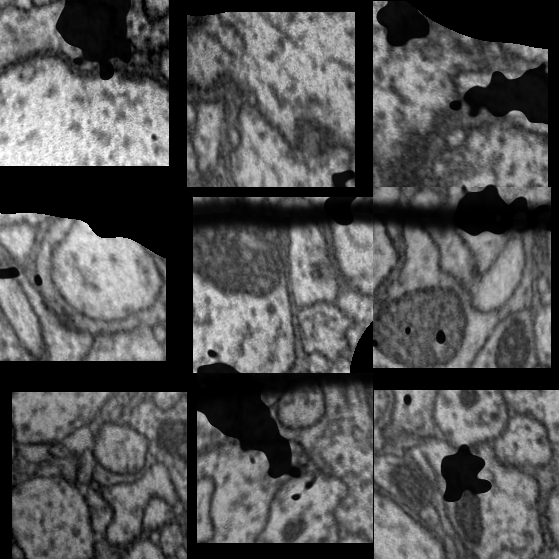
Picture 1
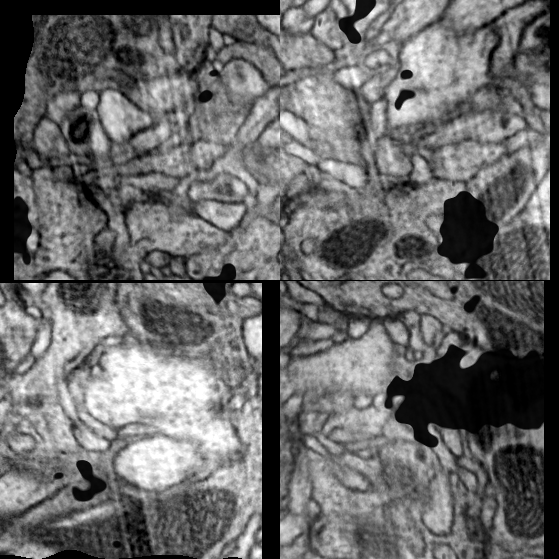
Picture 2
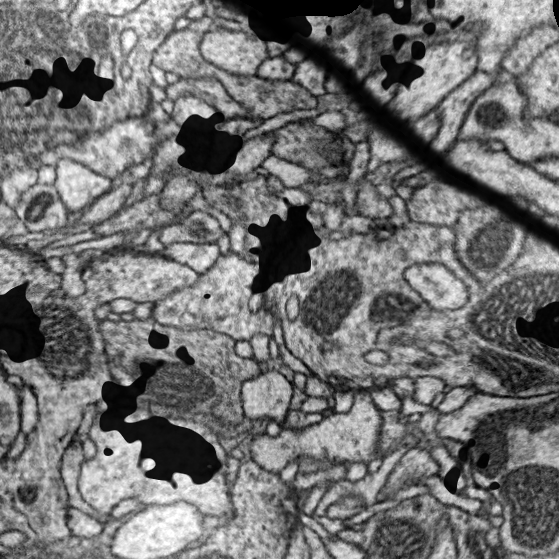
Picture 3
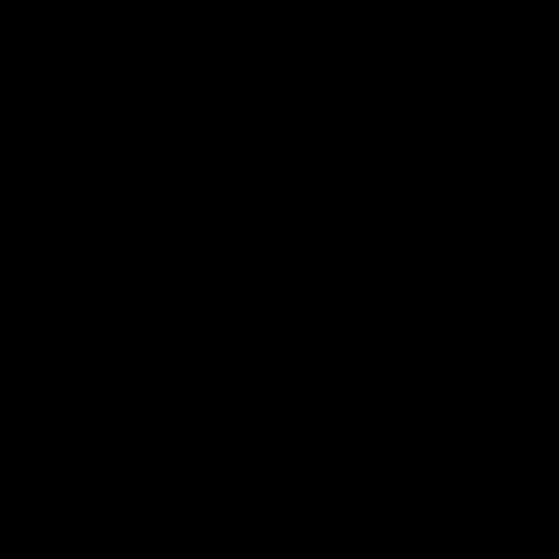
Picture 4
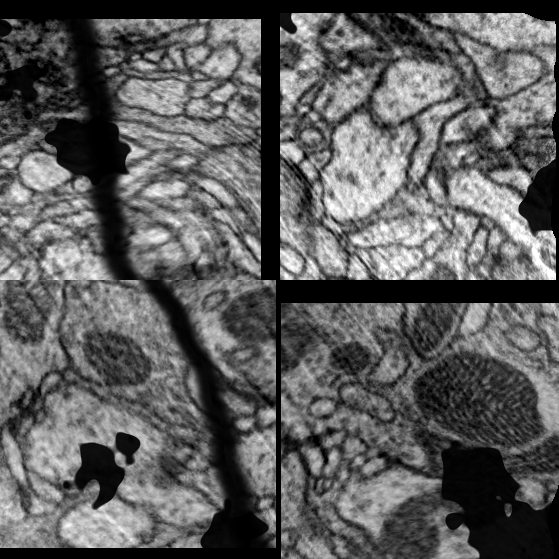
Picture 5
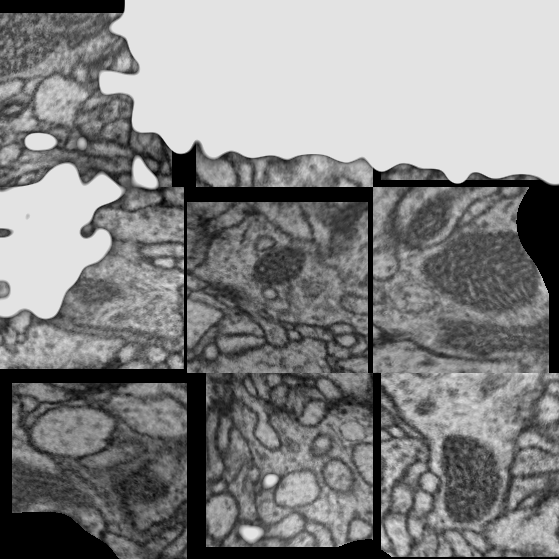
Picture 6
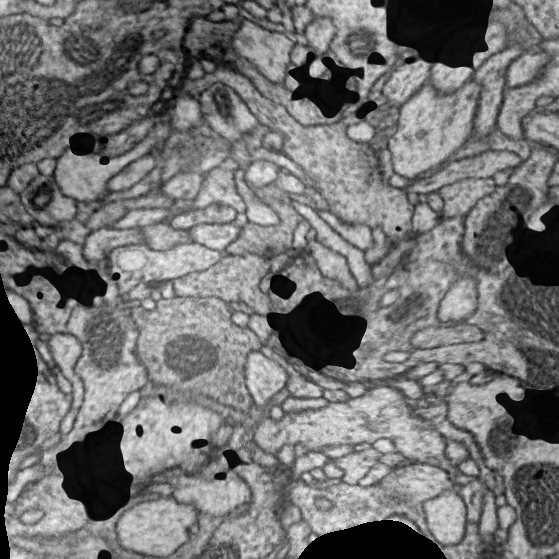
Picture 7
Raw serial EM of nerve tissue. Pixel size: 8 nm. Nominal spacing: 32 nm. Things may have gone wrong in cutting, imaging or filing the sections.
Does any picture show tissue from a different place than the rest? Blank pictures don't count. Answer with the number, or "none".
1

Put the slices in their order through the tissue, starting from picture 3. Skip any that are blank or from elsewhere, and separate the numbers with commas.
3, 2, 5, 7, 6

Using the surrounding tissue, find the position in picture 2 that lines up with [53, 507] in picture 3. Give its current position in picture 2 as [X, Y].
[59, 415]

